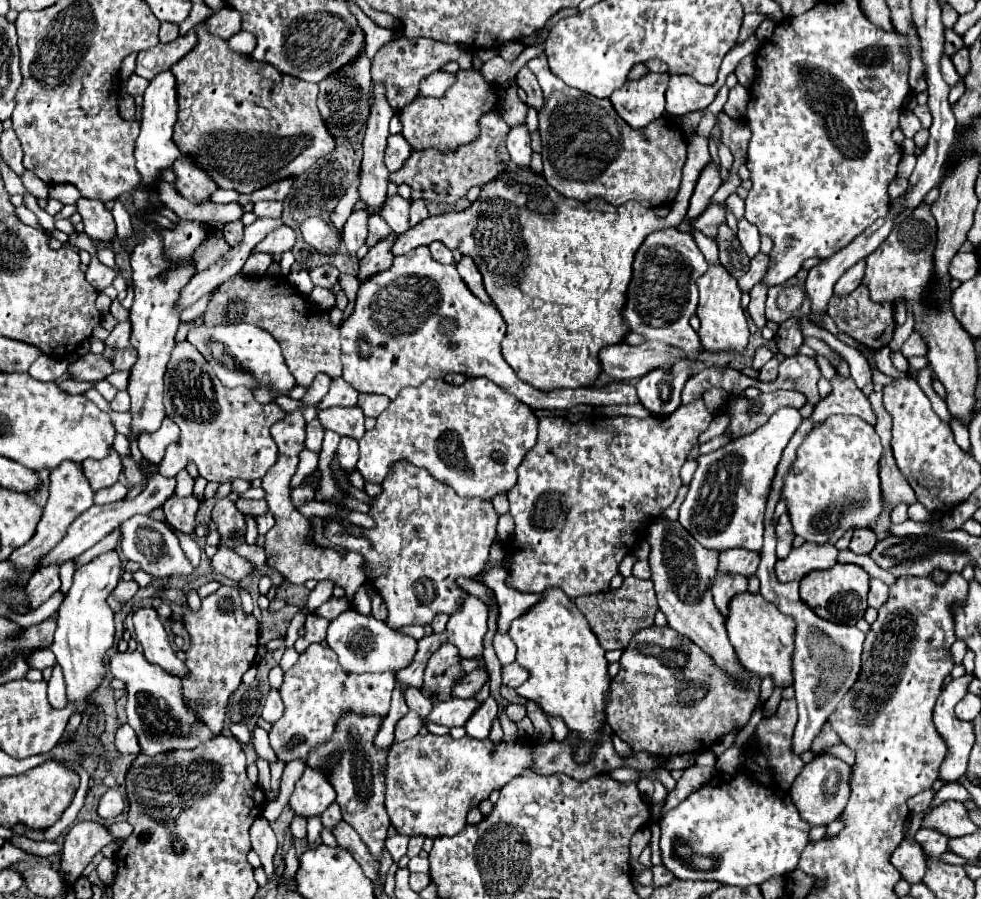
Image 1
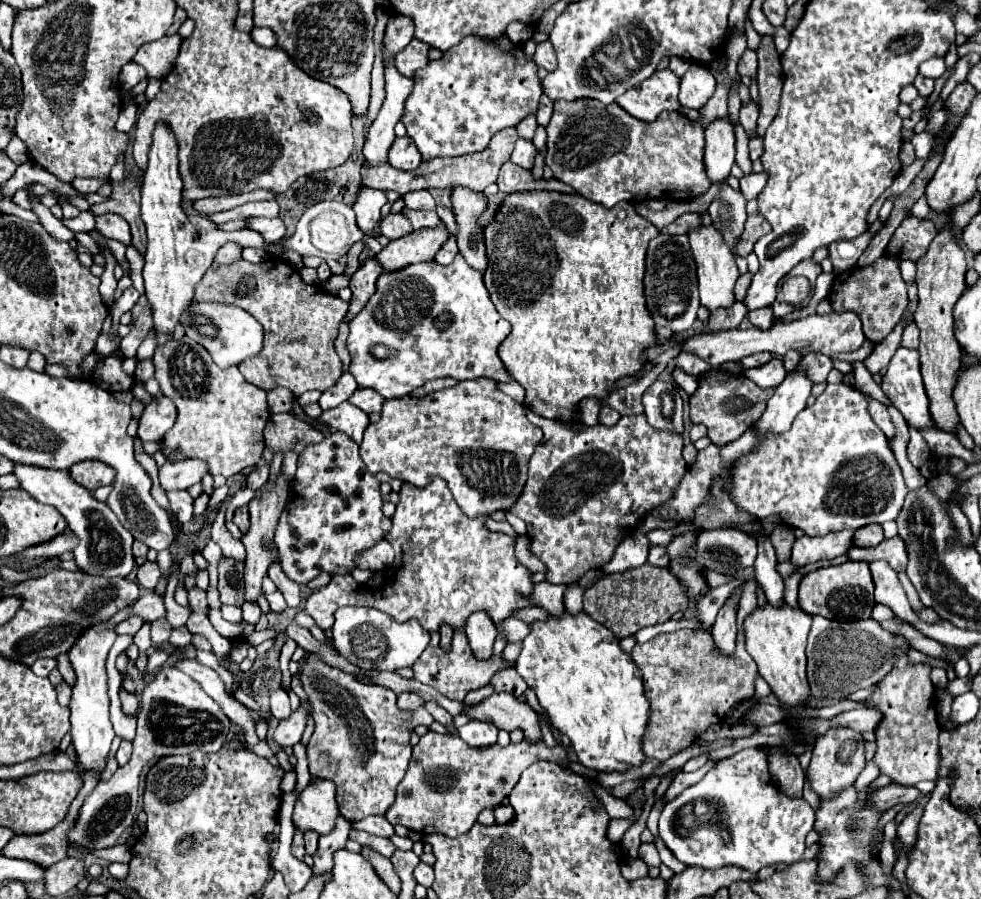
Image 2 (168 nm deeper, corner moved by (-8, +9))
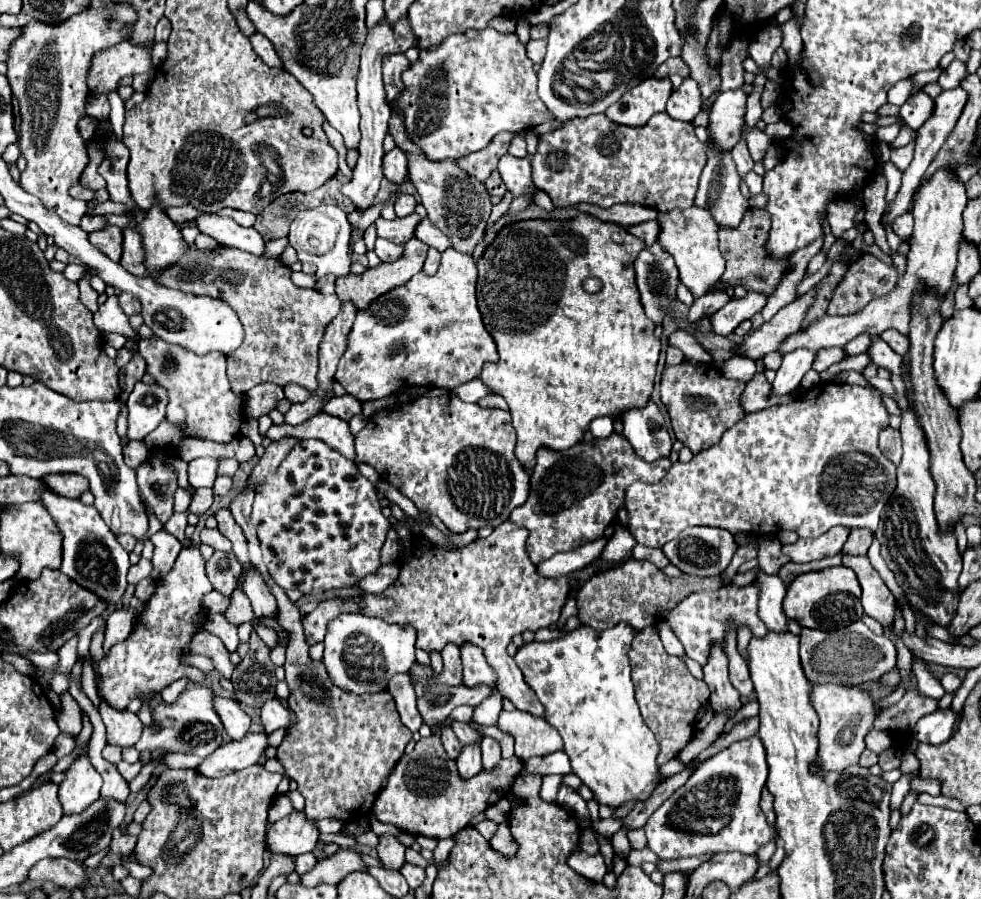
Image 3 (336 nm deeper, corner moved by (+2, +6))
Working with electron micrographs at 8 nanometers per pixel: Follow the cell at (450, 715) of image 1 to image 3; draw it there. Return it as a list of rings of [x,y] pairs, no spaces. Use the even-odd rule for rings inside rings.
[[[501,711],[497,727],[515,739],[515,755],[521,759],[543,757],[557,749],[563,749],[559,733],[541,717],[533,717],[527,711]]]

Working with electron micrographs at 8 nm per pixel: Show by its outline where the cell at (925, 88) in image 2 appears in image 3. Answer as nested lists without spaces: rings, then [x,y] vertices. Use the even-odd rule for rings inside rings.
[[[923,91],[913,93],[901,107],[901,119],[911,127],[911,129],[919,129],[927,117],[933,113],[933,99],[929,95],[925,95]]]

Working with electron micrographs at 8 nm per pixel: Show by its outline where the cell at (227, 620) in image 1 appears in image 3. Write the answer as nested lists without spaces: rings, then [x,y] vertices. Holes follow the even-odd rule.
[[[215,551],[215,555],[207,561],[207,577],[213,589],[227,597],[233,593],[239,573],[243,573],[243,567],[239,565],[235,553]]]

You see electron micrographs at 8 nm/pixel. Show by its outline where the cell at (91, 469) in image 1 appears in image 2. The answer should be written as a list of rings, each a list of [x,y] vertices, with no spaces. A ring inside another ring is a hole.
[[[97,460],[75,464],[69,468],[69,474],[77,484],[85,486],[91,492],[95,492],[99,486],[107,486],[113,482],[113,468]]]

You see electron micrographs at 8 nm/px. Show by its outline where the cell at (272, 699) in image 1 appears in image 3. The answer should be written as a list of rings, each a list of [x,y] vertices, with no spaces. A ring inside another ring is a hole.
[[[271,699],[271,701],[265,701],[265,705],[261,707],[261,721],[265,731],[273,733],[275,729],[289,725],[289,713],[277,699]]]

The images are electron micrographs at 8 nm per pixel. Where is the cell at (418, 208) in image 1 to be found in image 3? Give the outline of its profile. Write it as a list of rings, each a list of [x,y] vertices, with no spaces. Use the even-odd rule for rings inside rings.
[[[401,195],[397,201],[395,201],[395,213],[397,217],[407,217],[415,211],[417,207],[417,201],[413,195]]]

